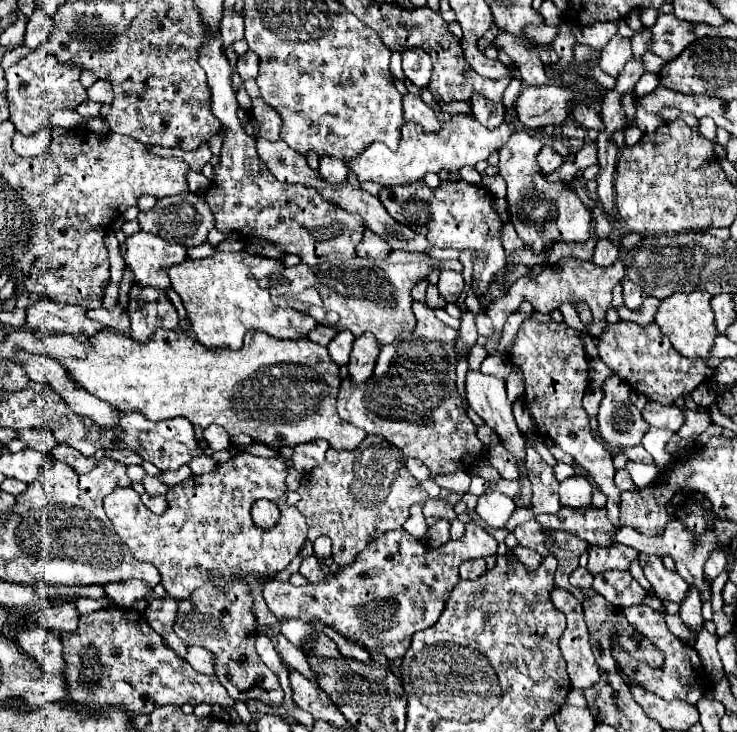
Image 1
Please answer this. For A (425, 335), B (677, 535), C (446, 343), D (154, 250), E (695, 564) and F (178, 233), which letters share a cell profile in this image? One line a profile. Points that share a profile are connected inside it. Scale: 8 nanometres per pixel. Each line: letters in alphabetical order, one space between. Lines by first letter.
A C
B E
D
F

